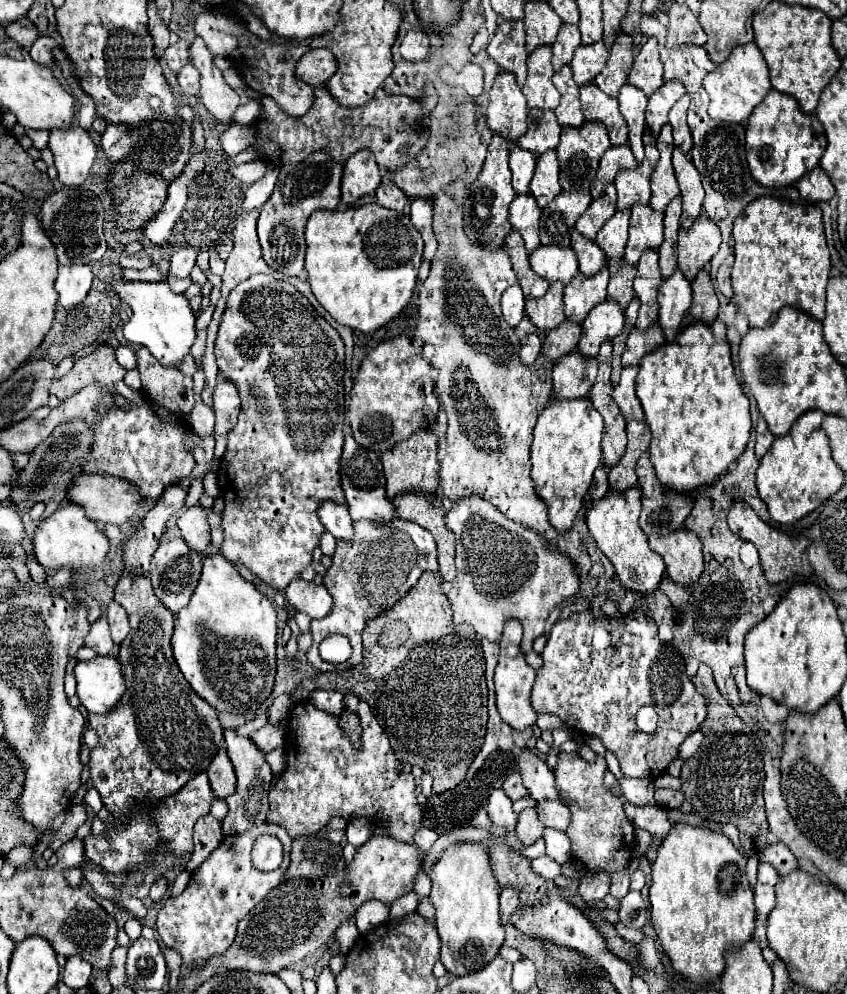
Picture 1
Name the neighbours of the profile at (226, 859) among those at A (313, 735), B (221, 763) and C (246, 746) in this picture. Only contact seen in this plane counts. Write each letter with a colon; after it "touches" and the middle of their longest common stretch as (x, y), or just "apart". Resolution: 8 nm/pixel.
A: touches (281, 827)
B: apart
C: touches (246, 831)

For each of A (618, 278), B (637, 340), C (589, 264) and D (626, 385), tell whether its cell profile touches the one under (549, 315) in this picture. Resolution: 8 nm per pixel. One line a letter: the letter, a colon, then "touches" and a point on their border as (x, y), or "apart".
A: apart
B: apart
C: apart
D: apart

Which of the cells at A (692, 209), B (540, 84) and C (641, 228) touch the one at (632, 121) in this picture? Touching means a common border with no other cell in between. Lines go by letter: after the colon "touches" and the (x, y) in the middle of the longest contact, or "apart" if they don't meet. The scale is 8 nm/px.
A: apart
B: apart
C: apart

